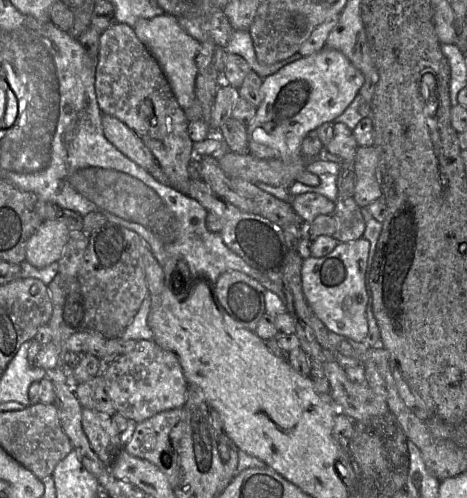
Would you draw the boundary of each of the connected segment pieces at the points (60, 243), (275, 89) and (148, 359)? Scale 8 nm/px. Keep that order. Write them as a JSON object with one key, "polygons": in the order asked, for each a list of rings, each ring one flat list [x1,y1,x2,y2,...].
{"polygons":[[[64,218,45,220,35,231,26,247,26,262,37,269,58,262,70,239]],[[328,47,303,56,265,77,260,88,261,104,257,107,254,119,247,125,248,153,260,159,280,159,283,162,304,158,301,144,305,135,325,122,334,122,358,95,363,83,362,72,343,53]],[[140,340,128,354,120,355,103,367,101,374,117,413,136,423,156,414,181,408,188,397,188,386,182,366,175,353,161,348,153,340]]]}

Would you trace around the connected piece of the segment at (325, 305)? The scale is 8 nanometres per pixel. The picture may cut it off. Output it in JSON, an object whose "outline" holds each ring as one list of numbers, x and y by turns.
{"outline":[[360,238,350,242,339,242,326,256,309,257,302,263,302,289,314,314,329,331,356,342,363,342,368,335,365,275,369,251,370,242]]}

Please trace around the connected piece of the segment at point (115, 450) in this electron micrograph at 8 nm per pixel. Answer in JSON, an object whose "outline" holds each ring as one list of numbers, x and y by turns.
{"outline":[[82,408,82,428,93,451,110,467,119,452,124,449,120,439,121,433,118,432,111,417]]}

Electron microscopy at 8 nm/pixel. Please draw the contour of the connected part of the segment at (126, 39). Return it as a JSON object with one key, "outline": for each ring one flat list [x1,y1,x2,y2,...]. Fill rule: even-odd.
{"outline":[[114,23,101,34,95,90,102,113,117,118,134,131,163,168,170,183,169,187,186,194,191,180,188,165,192,159,194,144,189,136,190,122,159,64,129,25],[145,99,153,103,152,118,141,117,139,114,140,104]]}

